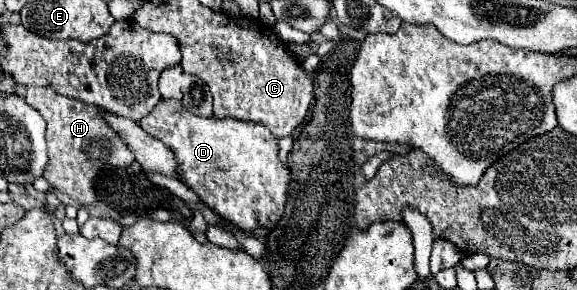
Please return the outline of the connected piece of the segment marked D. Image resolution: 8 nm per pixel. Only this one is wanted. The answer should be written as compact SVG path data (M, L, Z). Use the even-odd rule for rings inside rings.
M161 100L139 124L147 134L161 140L167 148L173 150L177 166L179 166L177 168L179 180L189 190L193 190L199 196L199 200L205 206L209 206L213 212L231 220L243 230L255 230L257 226L265 226L265 224L275 226L281 220L285 202L287 202L291 172L279 162L277 138L267 128L263 128L261 124L241 122L235 118L223 118L223 120L201 118L181 108L181 104L175 100Z

